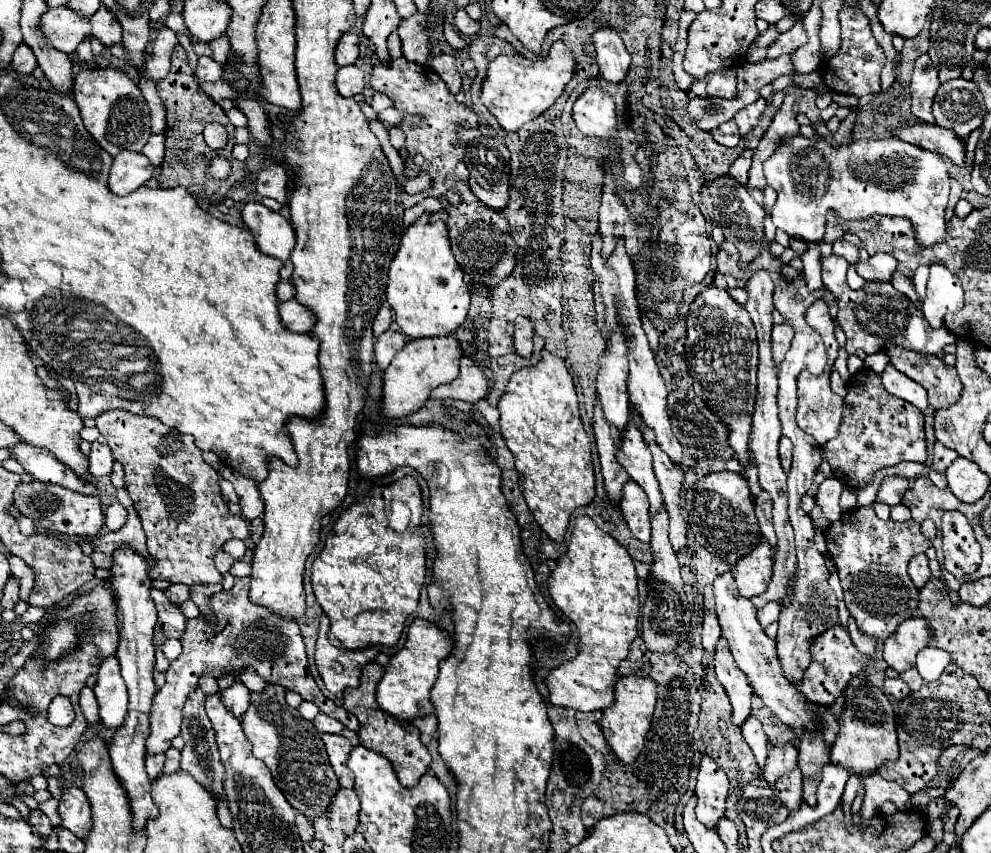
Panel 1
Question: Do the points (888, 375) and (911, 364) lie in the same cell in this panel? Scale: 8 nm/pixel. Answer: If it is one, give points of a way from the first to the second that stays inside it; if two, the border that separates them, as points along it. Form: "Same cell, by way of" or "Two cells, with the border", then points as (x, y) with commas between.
Two cells, with the border (890, 363), (892, 367), (896, 368), (896, 371), (902, 372), (905, 376), (908, 376), (908, 379), (920, 384), (920, 387), (927, 391), (930, 405)

